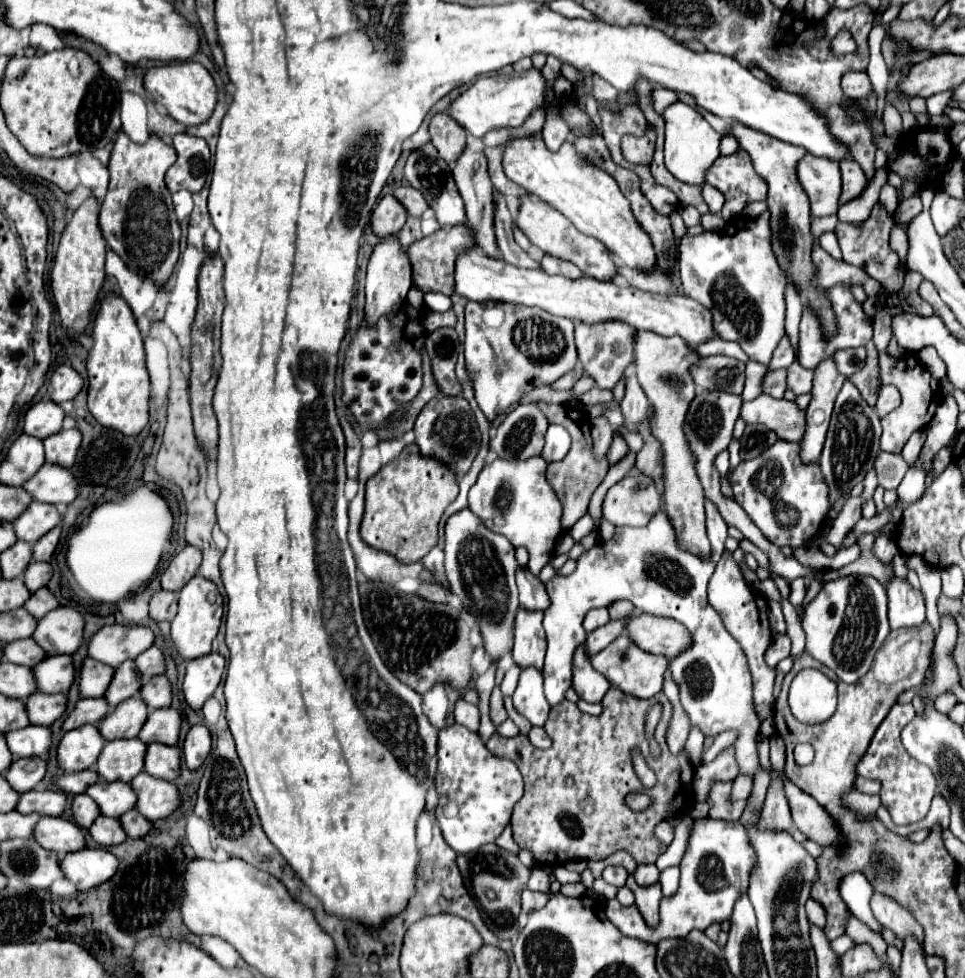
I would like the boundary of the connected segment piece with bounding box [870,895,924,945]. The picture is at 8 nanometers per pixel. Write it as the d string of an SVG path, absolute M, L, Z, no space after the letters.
M872 895L870 899L870 907L874 917L888 927L898 939L906 939L906 937L916 937L920 941L920 945L924 945L924 931L922 927L916 923L916 919L902 909L894 899L886 897L886 895Z

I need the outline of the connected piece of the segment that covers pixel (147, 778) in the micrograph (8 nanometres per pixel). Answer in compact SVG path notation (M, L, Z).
M148 773L136 775L130 785L138 795L136 809L142 811L142 815L150 821L170 817L182 803L180 791L174 783L164 779L154 779Z

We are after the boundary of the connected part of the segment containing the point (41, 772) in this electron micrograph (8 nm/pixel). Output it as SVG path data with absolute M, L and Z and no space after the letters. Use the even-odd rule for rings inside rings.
M26 757L26 759L16 759L10 769L4 773L8 783L20 791L26 793L36 787L46 775L46 761L42 757Z

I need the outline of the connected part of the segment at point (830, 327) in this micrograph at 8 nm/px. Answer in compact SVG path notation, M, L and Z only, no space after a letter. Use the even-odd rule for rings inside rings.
M734 121L732 135L740 141L740 147L748 151L752 157L754 169L758 175L762 175L768 183L768 209L772 213L772 243L774 243L774 253L778 257L780 267L788 273L788 281L794 279L798 283L800 295L808 301L808 305L818 313L822 319L826 331L834 331L834 313L830 311L830 303L826 303L824 291L812 287L812 275L814 275L814 263L810 259L812 251L812 233L810 233L810 203L808 195L802 189L800 181L796 179L796 165L798 161L808 153L802 151L802 147L790 147L790 143L782 143L780 139L774 139L770 135L762 135L760 131L750 131L748 127L742 127L740 123Z

